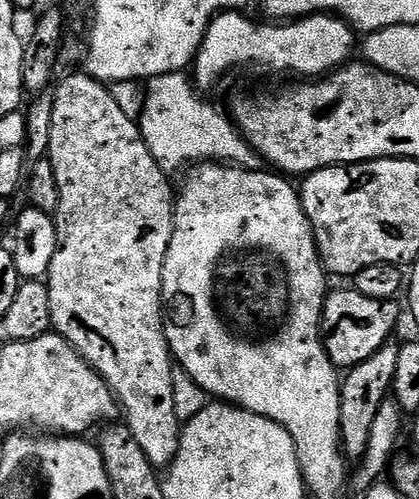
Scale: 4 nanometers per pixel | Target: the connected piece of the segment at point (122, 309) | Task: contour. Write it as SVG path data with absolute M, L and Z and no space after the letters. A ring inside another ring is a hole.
M80 71L80 73L75 73L72 77L67 77L59 86L56 84L54 86L55 93L53 92L53 131L49 131L49 147L47 148L49 159L53 163L53 175L57 175L57 195L59 196L59 206L57 211L54 213L55 218L55 230L59 236L59 246L57 251L53 255L53 263L49 267L49 271L46 275L47 290L49 291L49 307L51 308L51 327L52 330L57 334L60 333L64 337L66 344L70 348L74 349L88 365L91 366L92 370L97 374L98 380L102 381L103 384L109 386L112 395L117 398L118 408L121 410L121 417L123 413L122 420L127 426L127 430L133 435L133 439L137 439L138 445L141 446L141 451L145 451L145 455L149 459L149 463L155 466L156 470L163 471L166 470L167 466L171 464L171 461L177 455L177 447L179 446L179 434L181 432L181 417L179 421L179 413L175 410L175 381L171 378L171 365L173 369L173 358L171 355L171 348L167 346L167 336L163 334L163 318L165 316L165 310L163 308L163 264L165 263L165 255L169 251L169 243L173 239L173 227L175 226L175 199L176 194L173 192L173 185L169 182L168 174L163 172L162 167L157 163L157 159L153 159L153 155L149 155L149 147L145 147L145 139L141 135L138 124L129 116L125 115L125 111L121 111L121 107L117 107L117 103L113 100L113 95L111 94L110 88L102 81L96 81L94 77L88 75L86 72Z

